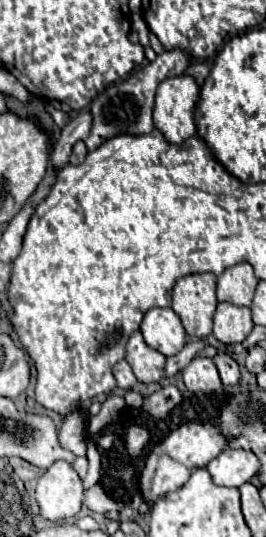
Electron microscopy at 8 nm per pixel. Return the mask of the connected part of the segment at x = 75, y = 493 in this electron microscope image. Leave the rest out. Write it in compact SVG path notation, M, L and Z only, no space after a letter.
M52 463L40 477L36 499L48 521L74 517L82 507L82 481L70 463Z

